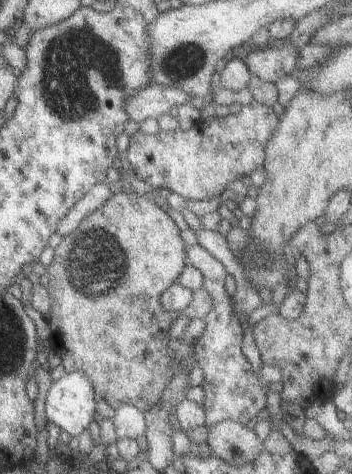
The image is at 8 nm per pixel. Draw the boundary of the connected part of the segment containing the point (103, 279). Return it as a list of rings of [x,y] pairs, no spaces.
[[[132,189],[125,192],[112,192],[100,208],[96,208],[96,210],[80,220],[80,223],[74,228],[73,232],[61,237],[60,243],[53,248],[52,261],[45,268],[45,274],[48,277],[45,288],[50,298],[50,308],[48,308],[48,312],[45,316],[48,328],[51,330],[49,336],[50,349],[54,353],[58,352],[62,358],[61,365],[66,373],[78,371],[86,376],[92,385],[93,399],[95,401],[104,400],[104,402],[113,409],[123,404],[129,404],[135,406],[140,411],[144,411],[154,404],[154,402],[158,402],[158,398],[160,398],[164,388],[166,388],[166,384],[170,382],[170,378],[172,378],[172,374],[174,374],[176,370],[193,368],[195,364],[192,352],[193,346],[184,344],[180,338],[170,338],[168,335],[168,328],[177,318],[177,312],[164,310],[164,307],[160,306],[160,302],[158,302],[160,293],[175,282],[182,268],[184,268],[184,257],[185,250],[184,244],[180,239],[180,230],[176,223],[172,221],[172,217],[169,217],[164,210],[158,207],[152,198],[146,195],[139,195]]]

